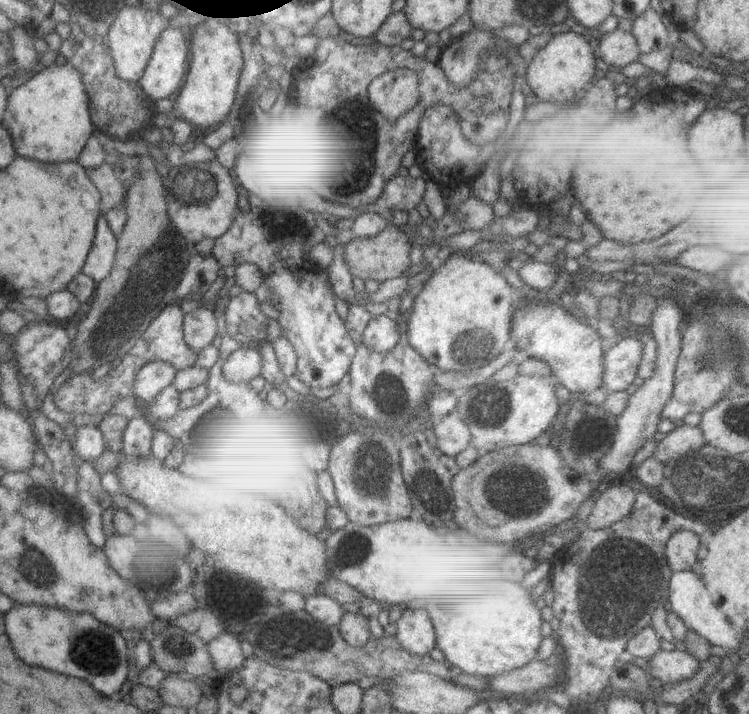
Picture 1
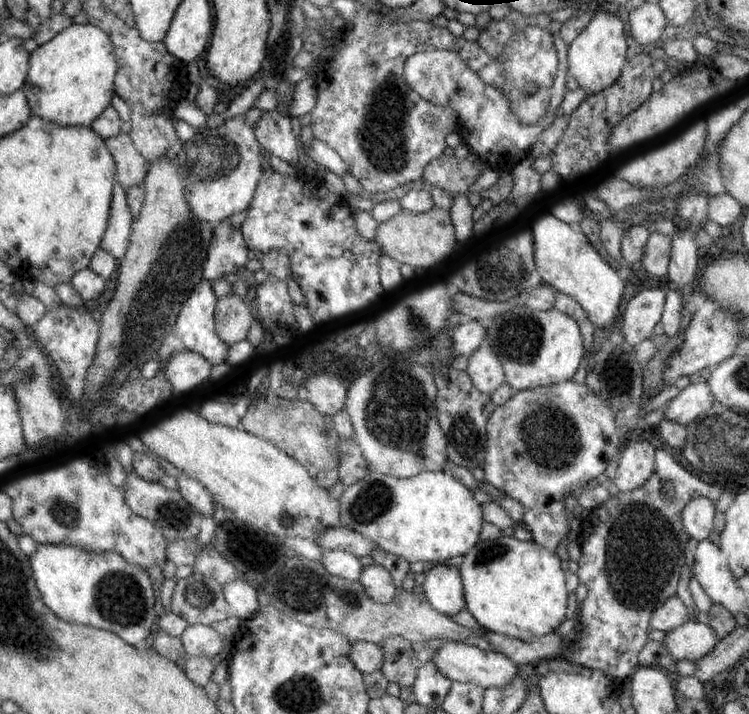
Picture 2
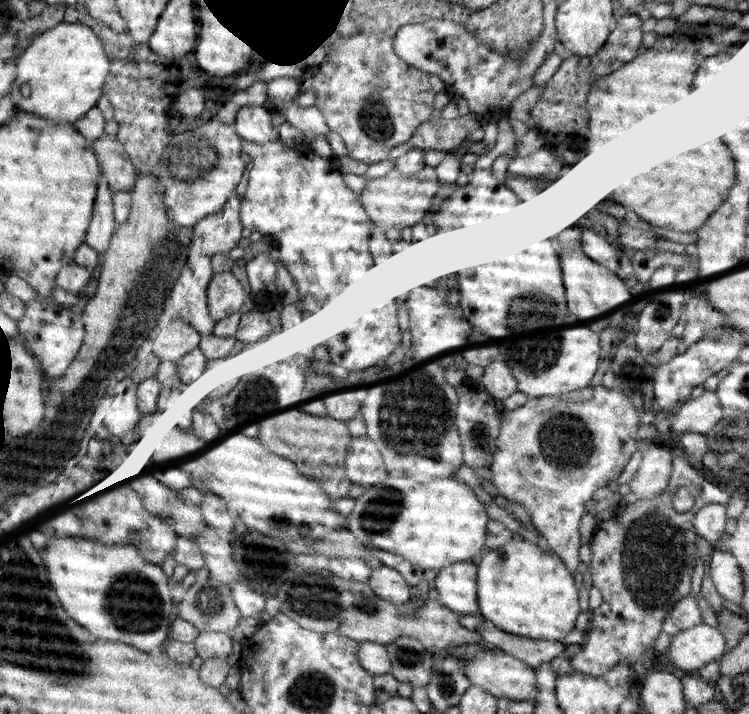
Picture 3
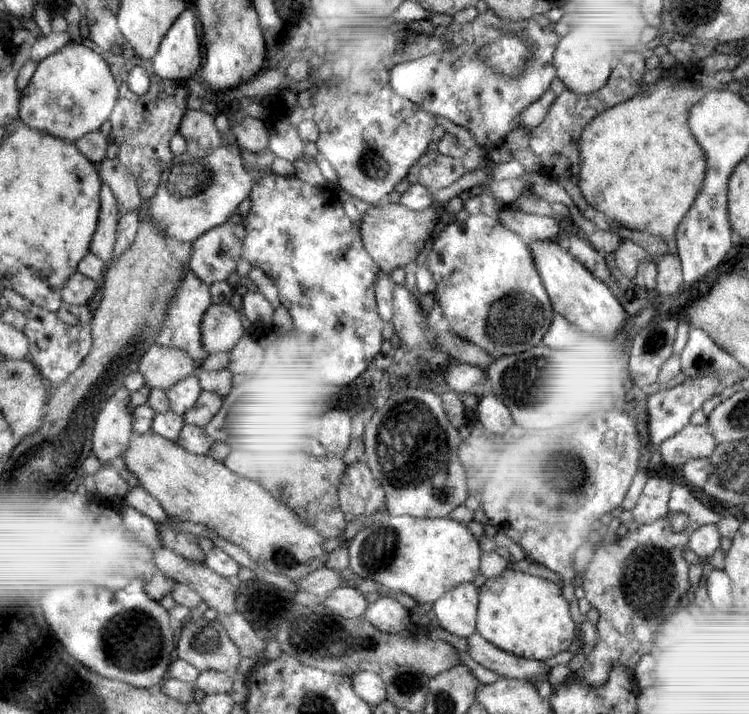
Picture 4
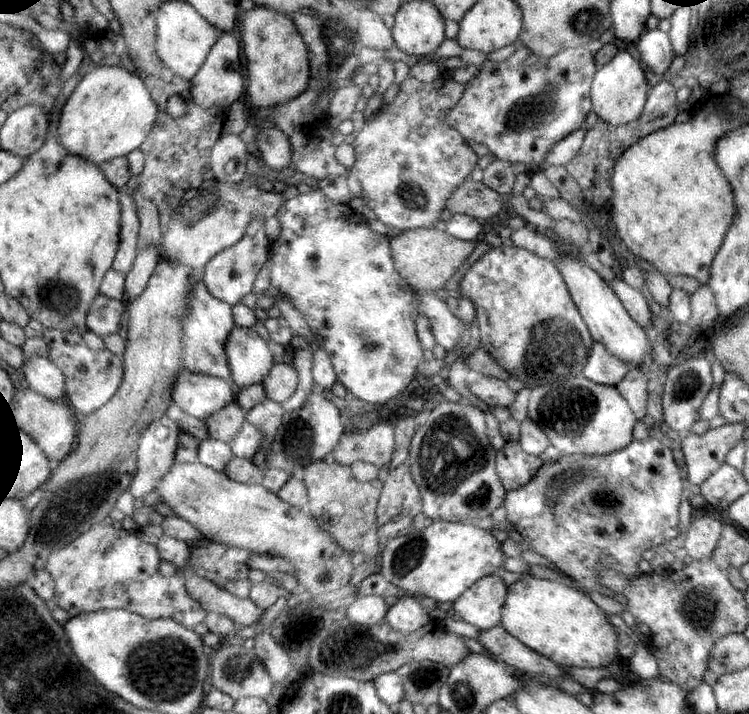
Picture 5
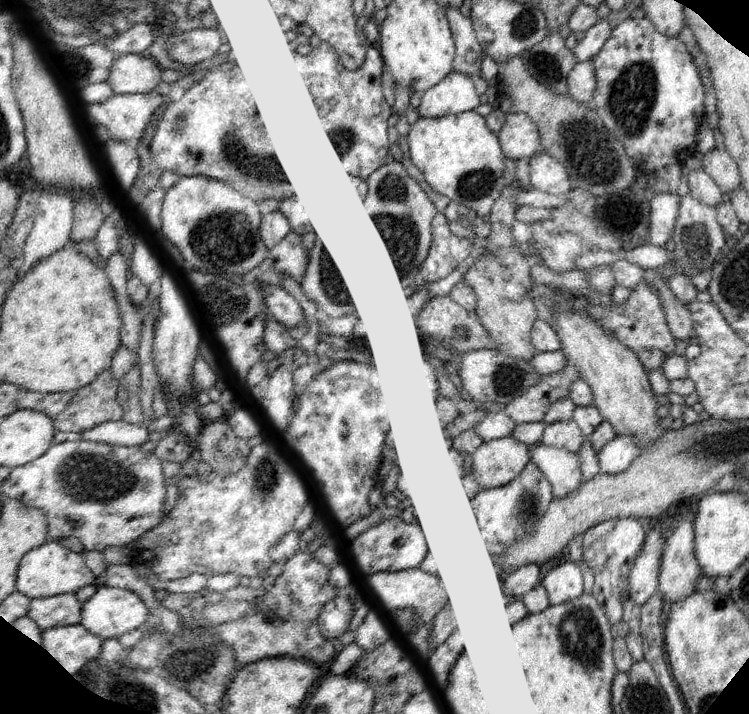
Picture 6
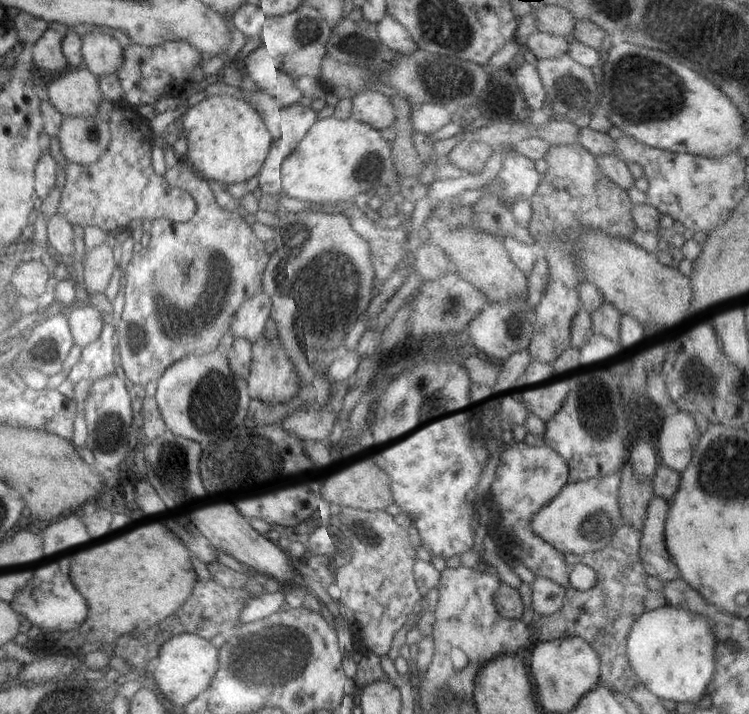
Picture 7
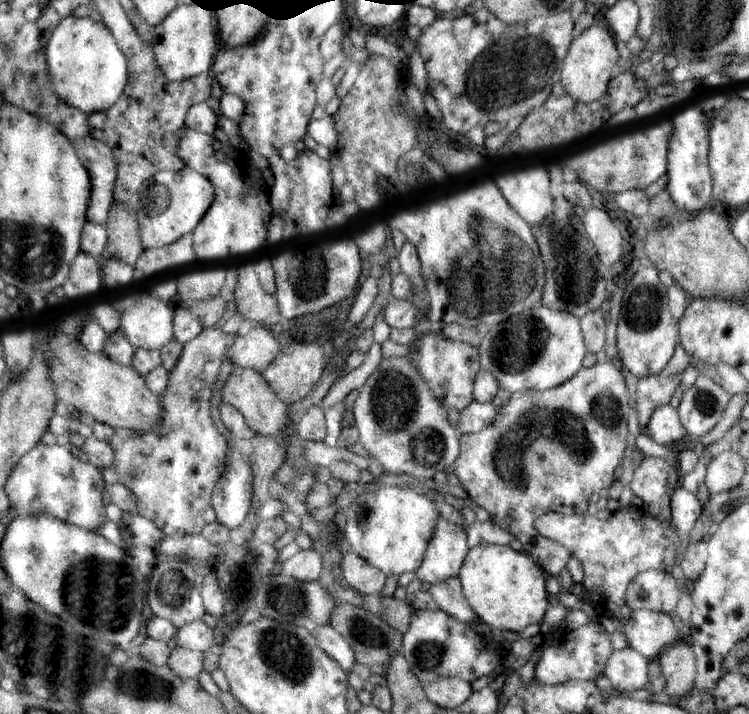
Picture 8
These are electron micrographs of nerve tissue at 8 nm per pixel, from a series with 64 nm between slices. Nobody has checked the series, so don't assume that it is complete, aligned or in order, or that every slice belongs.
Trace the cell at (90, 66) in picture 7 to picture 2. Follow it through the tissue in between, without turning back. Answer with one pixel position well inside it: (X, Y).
(653, 697)

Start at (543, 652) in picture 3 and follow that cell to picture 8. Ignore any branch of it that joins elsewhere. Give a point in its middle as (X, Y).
(448, 596)

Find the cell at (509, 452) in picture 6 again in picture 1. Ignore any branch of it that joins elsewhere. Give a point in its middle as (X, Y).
(201, 324)

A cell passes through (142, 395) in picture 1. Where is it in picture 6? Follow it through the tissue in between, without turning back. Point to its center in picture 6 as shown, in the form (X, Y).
(563, 468)

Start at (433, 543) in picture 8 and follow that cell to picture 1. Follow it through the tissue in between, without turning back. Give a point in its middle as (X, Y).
(415, 630)

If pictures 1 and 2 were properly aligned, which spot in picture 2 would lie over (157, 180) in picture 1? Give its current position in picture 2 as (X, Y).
(179, 147)

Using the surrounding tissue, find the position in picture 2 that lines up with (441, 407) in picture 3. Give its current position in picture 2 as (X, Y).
(424, 399)

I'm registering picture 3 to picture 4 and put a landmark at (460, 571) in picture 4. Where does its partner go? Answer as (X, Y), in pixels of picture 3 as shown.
(459, 540)

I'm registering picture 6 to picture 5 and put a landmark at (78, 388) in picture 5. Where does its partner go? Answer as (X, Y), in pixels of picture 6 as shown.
(629, 549)

